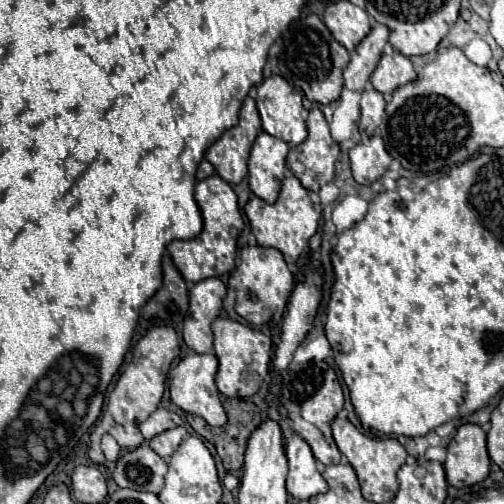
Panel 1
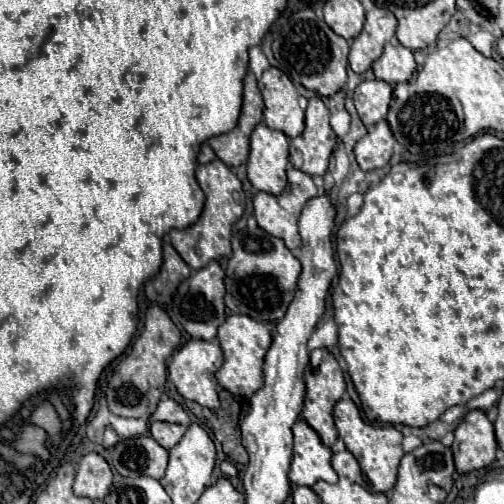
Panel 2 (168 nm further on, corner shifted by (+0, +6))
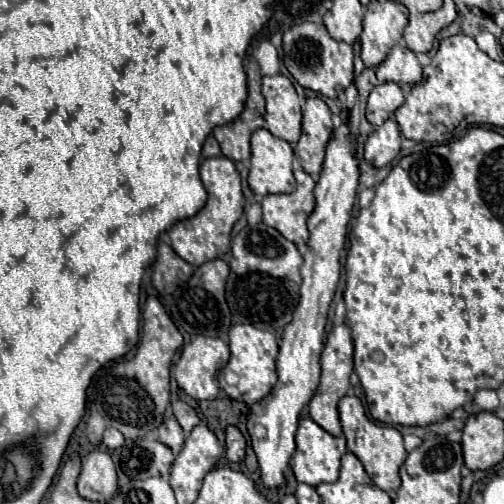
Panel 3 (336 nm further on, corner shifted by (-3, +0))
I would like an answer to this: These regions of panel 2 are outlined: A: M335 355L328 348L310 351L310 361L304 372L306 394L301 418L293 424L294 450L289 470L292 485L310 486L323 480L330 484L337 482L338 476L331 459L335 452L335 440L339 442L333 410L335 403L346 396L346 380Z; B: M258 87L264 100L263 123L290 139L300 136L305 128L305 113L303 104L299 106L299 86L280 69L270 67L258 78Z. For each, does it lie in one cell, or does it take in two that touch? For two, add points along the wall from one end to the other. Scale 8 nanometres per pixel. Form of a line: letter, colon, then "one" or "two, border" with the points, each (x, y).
A: two, border (301, 418), (325, 444), (333, 448)
B: one

